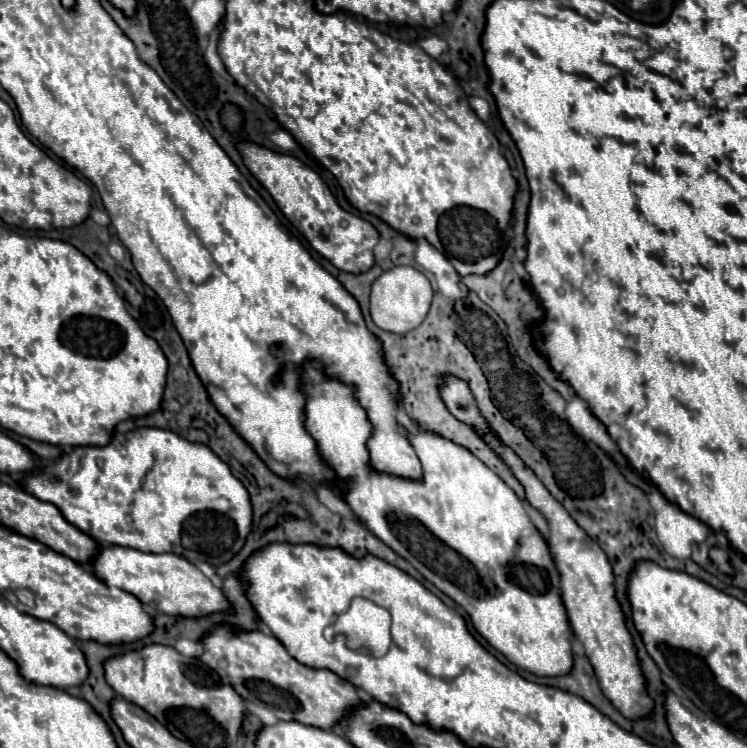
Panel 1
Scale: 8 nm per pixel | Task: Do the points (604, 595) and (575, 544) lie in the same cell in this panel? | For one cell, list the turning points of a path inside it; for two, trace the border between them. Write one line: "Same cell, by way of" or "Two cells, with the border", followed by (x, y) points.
Same cell, by way of (587, 558)

